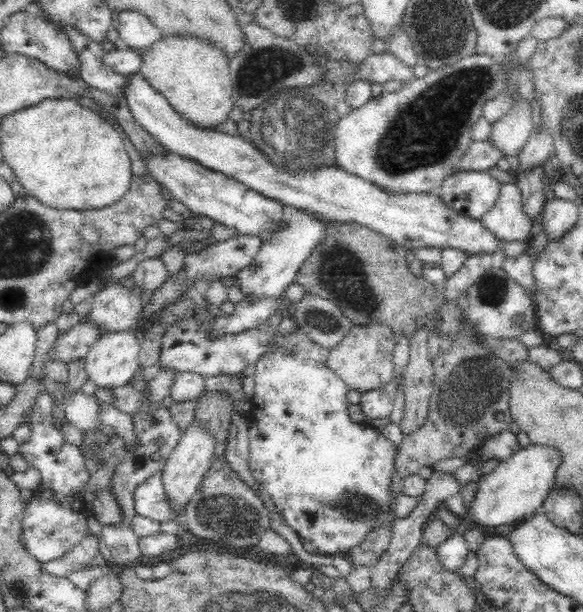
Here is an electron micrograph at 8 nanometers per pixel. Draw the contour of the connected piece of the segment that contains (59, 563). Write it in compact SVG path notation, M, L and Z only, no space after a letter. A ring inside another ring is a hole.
M88 533L82 540L66 552L64 556L41 563L41 570L52 576L66 577L72 572L88 568L98 552L99 539L96 535Z

